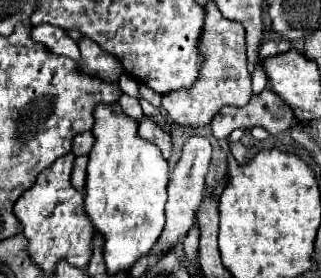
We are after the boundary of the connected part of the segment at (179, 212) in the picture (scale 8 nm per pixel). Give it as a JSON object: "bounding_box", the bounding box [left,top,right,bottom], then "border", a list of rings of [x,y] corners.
{"bounding_box":[157,139,211,255],"border":[[[187,139],[185,141],[183,155],[169,177],[169,201],[165,205],[167,223],[165,223],[165,229],[157,241],[159,255],[163,255],[169,249],[175,249],[179,245],[179,241],[185,237],[185,233],[189,233],[189,229],[193,227],[195,213],[197,213],[197,209],[203,201],[203,195],[205,195],[205,175],[207,175],[209,159],[211,159],[211,143],[207,139]]]}

